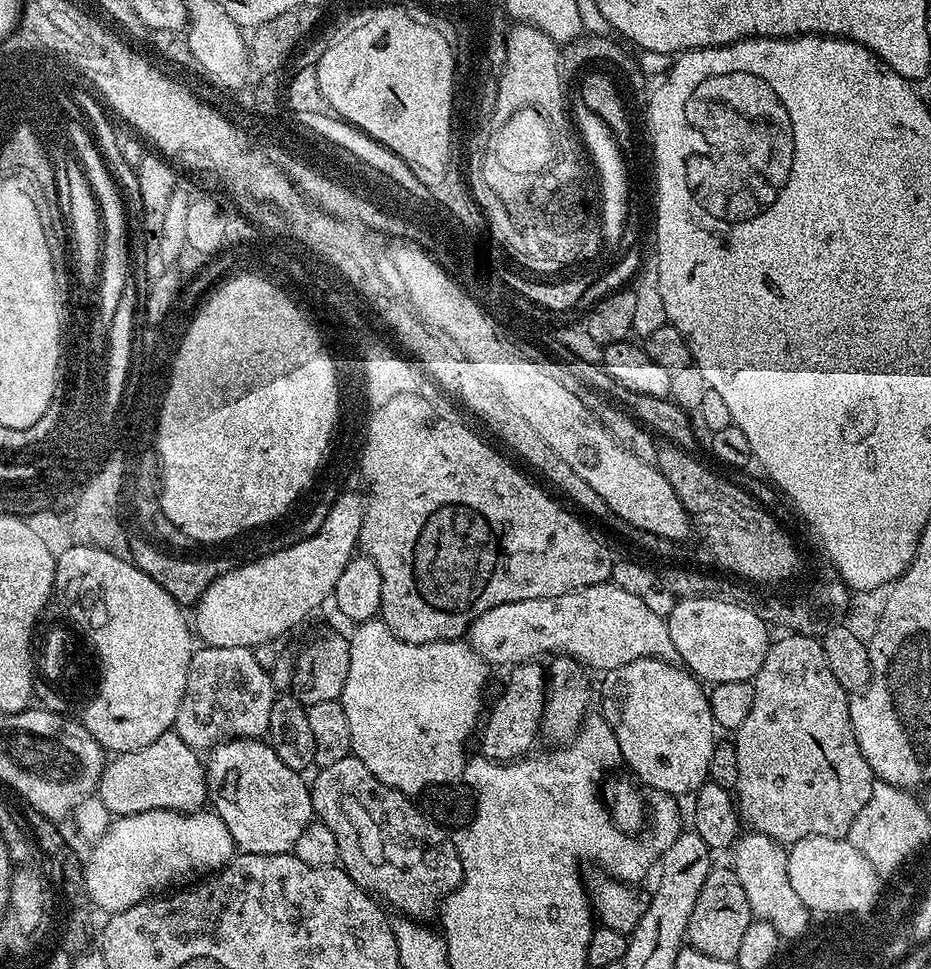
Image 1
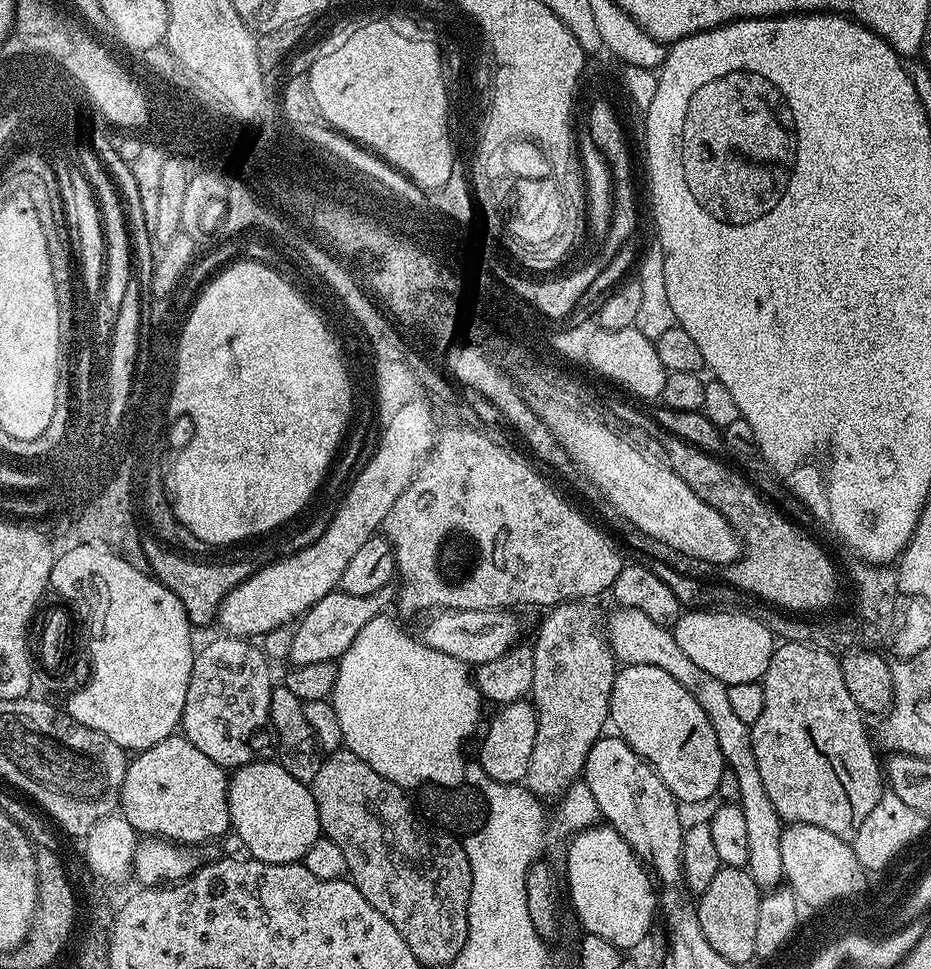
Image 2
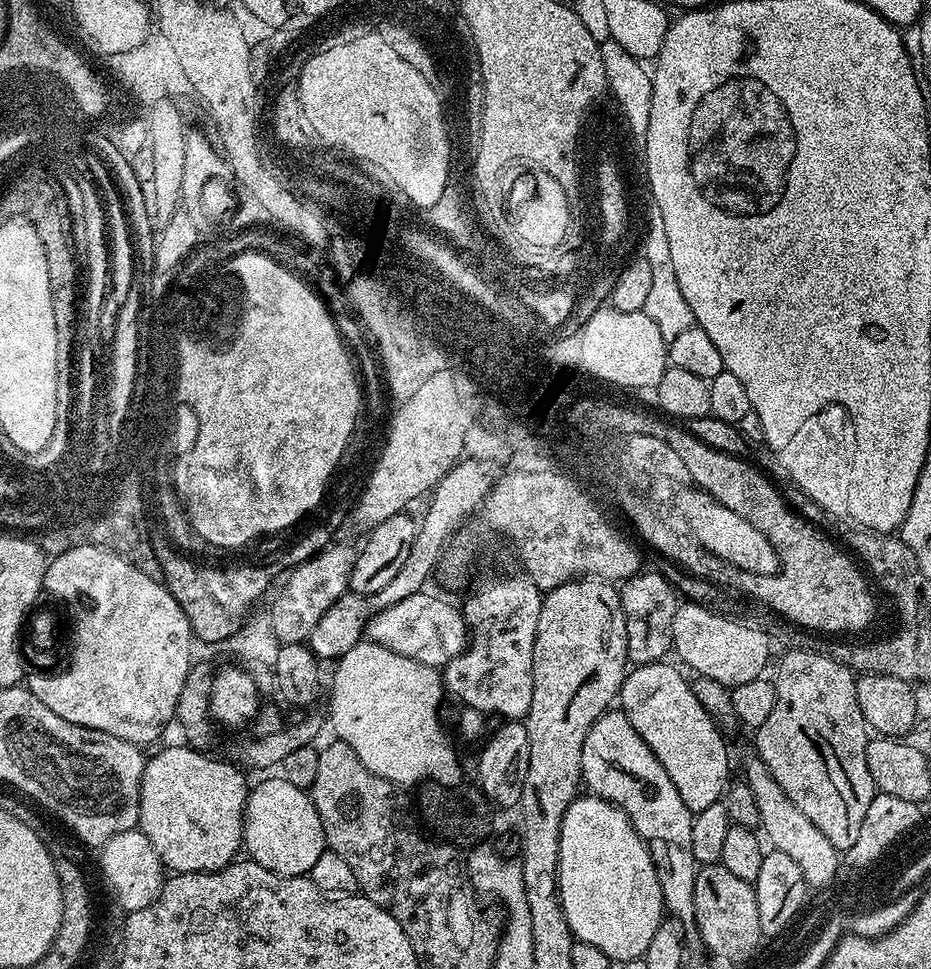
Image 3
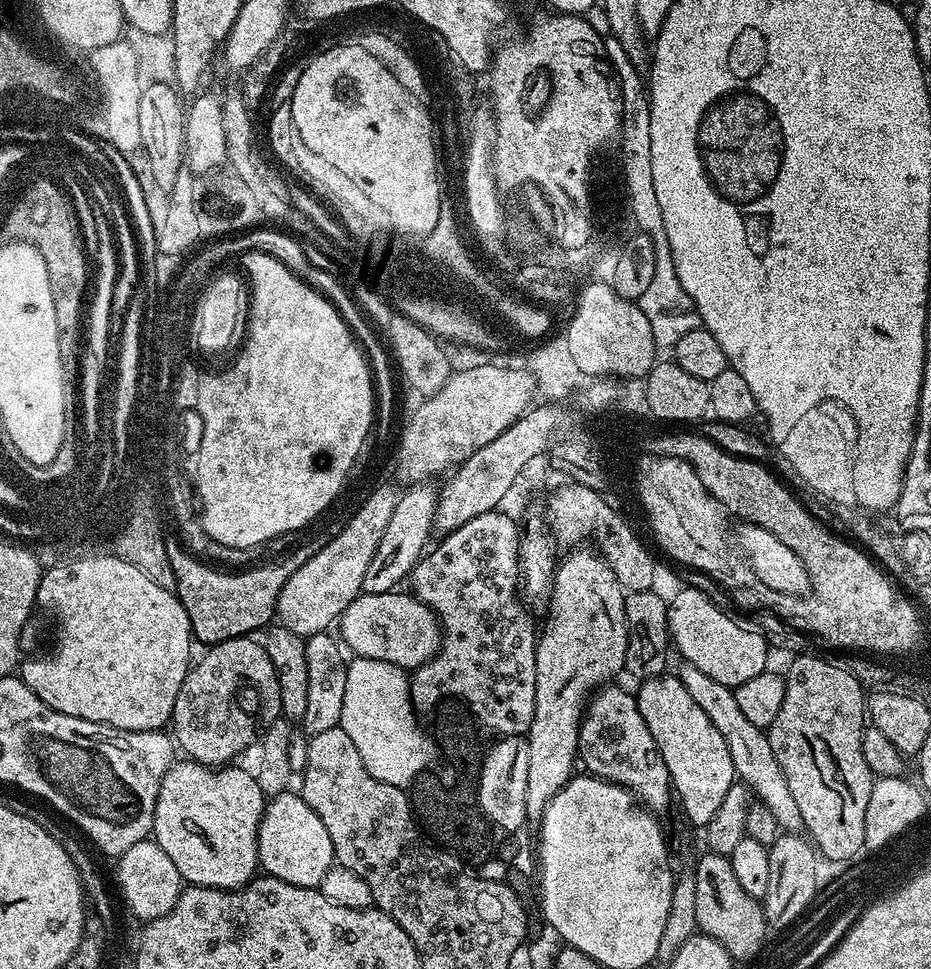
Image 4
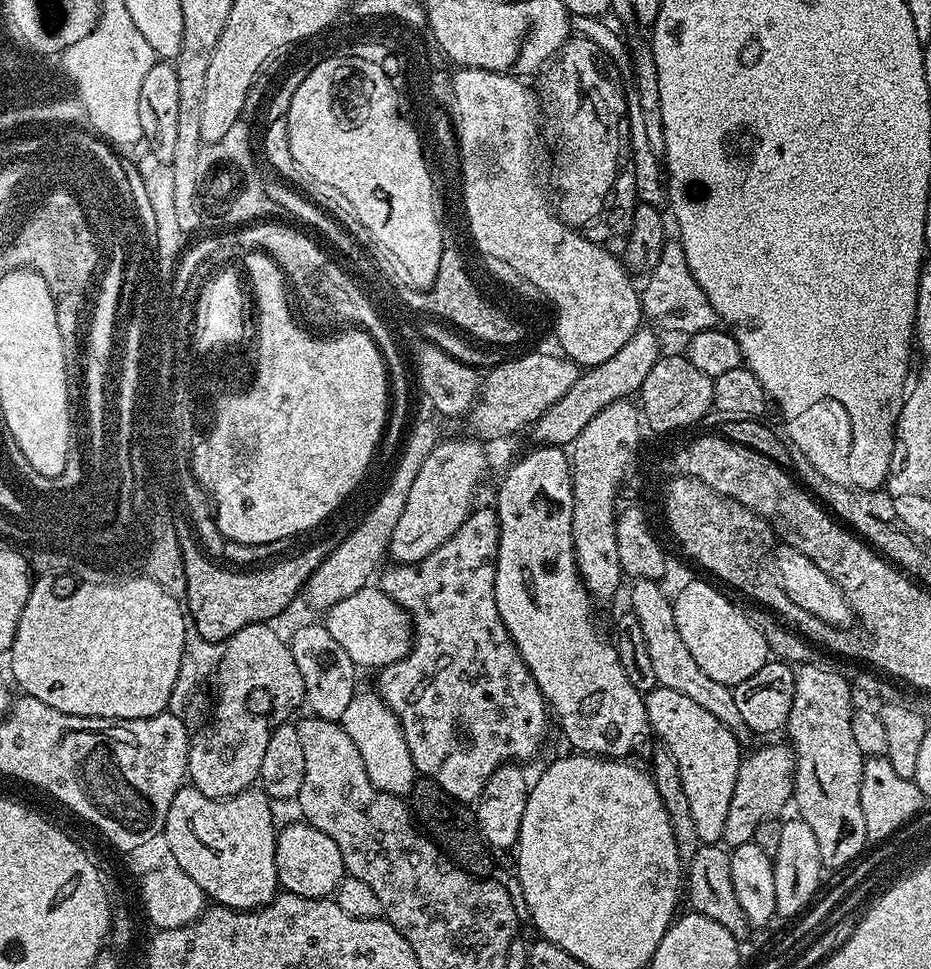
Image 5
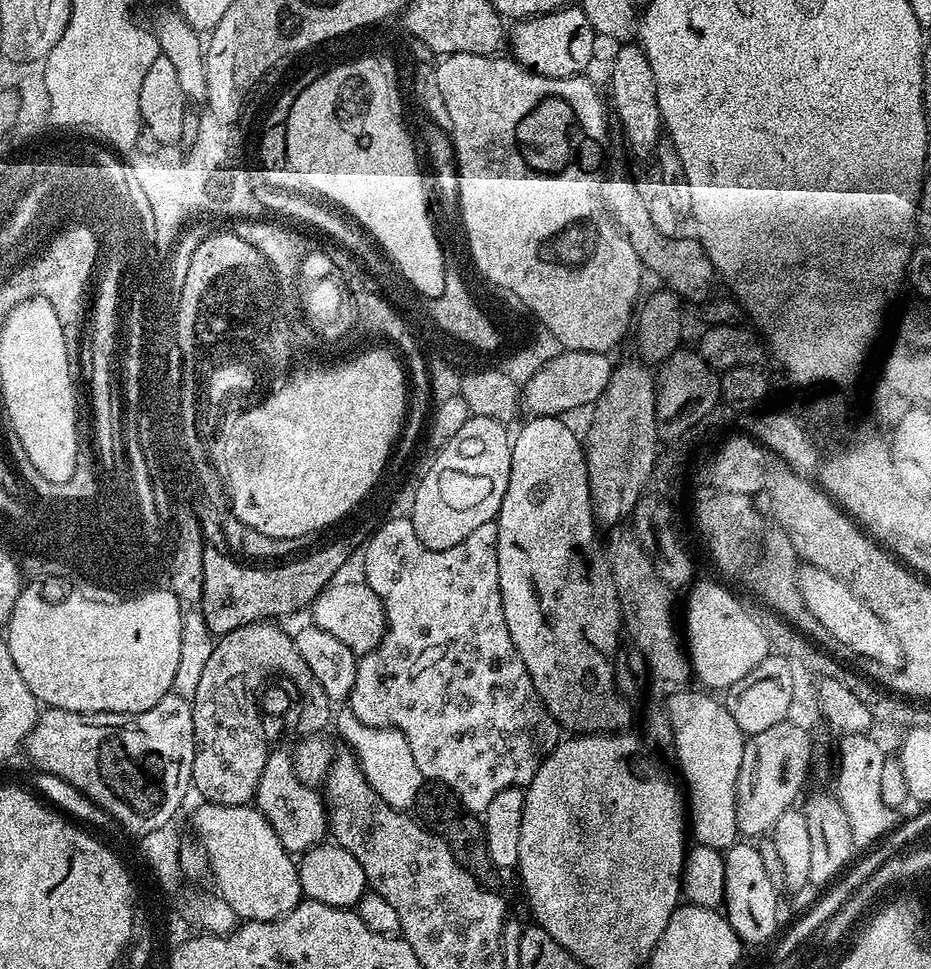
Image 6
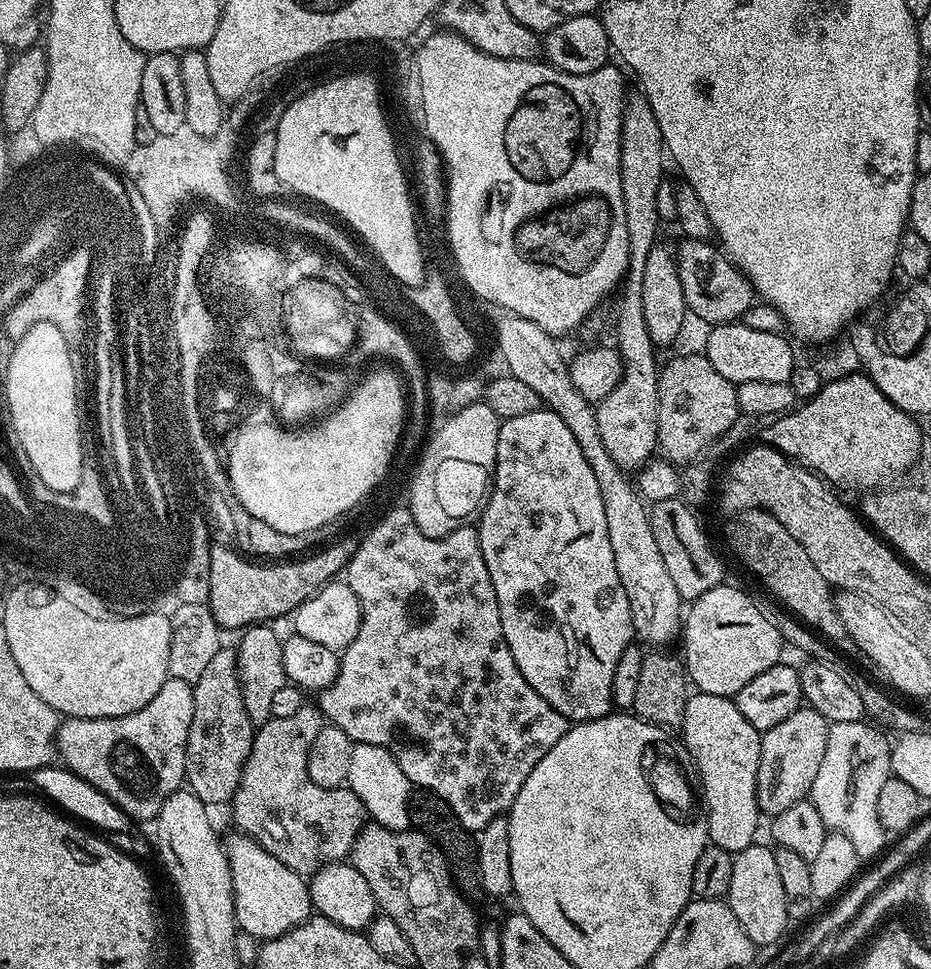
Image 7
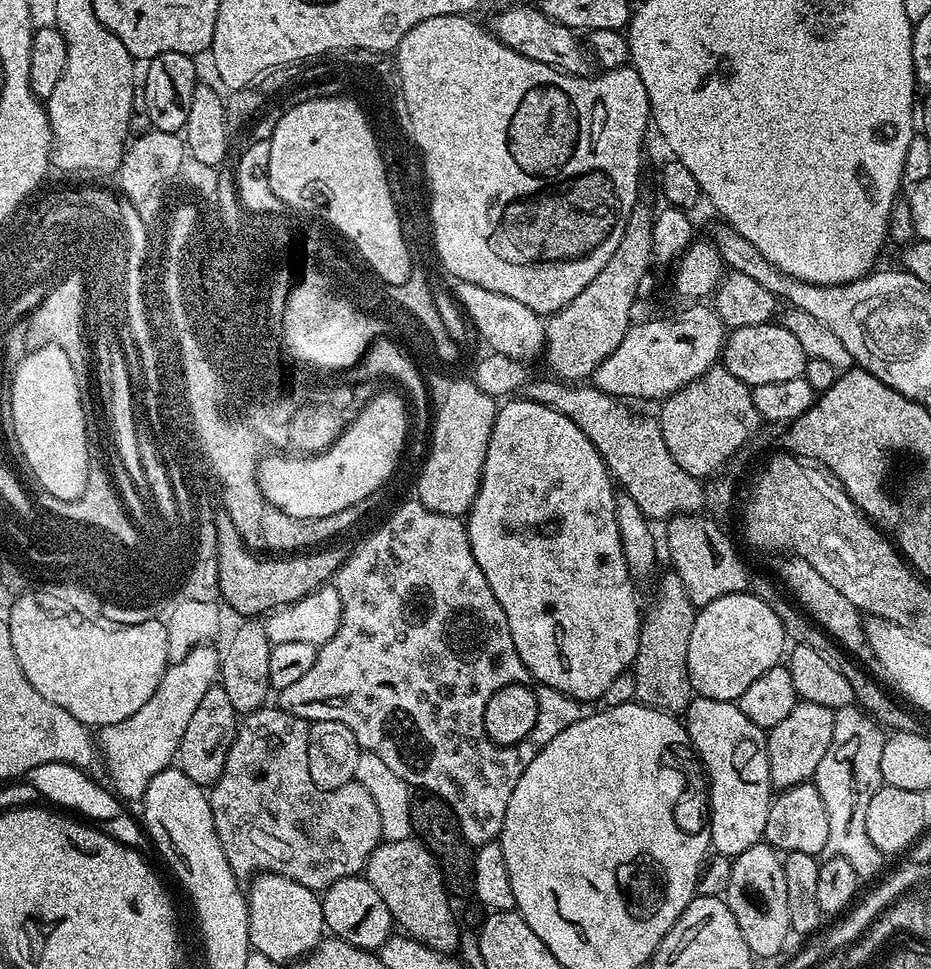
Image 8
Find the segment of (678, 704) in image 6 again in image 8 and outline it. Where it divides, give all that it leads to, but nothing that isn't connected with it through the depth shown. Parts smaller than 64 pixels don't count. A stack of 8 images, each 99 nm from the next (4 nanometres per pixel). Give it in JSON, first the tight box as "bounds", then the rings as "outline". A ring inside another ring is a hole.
{"bounds":[682,696,774,858],"outline":[[[705,696],[693,698],[688,704],[688,709],[682,713],[682,723],[684,729],[688,731],[688,741],[691,742],[699,763],[708,771],[706,800],[710,805],[710,815],[707,817],[706,823],[712,832],[711,847],[715,851],[721,852],[723,856],[734,858],[738,854],[750,850],[750,846],[763,841],[766,814],[770,814],[770,806],[774,799],[774,789],[770,778],[768,738],[765,729],[750,722],[750,718],[746,718],[746,714],[742,714],[739,703],[730,700],[715,700]]]}

